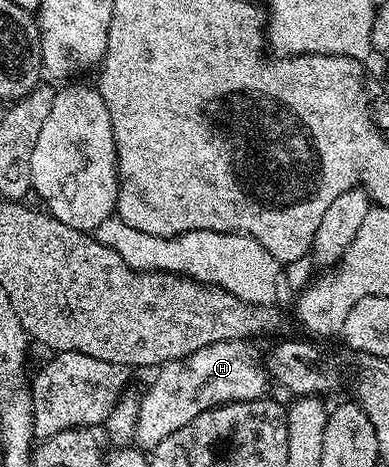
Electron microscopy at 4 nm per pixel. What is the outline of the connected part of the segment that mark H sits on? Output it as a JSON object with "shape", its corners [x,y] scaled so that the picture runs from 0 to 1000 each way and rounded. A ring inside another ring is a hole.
{"shape":[[[576,728],[553,732],[542,741],[522,741],[491,758],[481,758],[458,771],[432,771],[427,779],[411,782],[401,790],[393,816],[383,822],[383,833],[357,857],[357,887],[342,914],[342,942],[365,961],[388,964],[429,938],[429,929],[450,929],[450,921],[463,921],[468,912],[481,912],[499,895],[512,895],[545,874],[560,874],[594,861],[645,861],[648,857],[674,854],[694,829],[697,816],[684,790],[661,773],[661,762],[650,756],[648,734],[625,728]]]}

